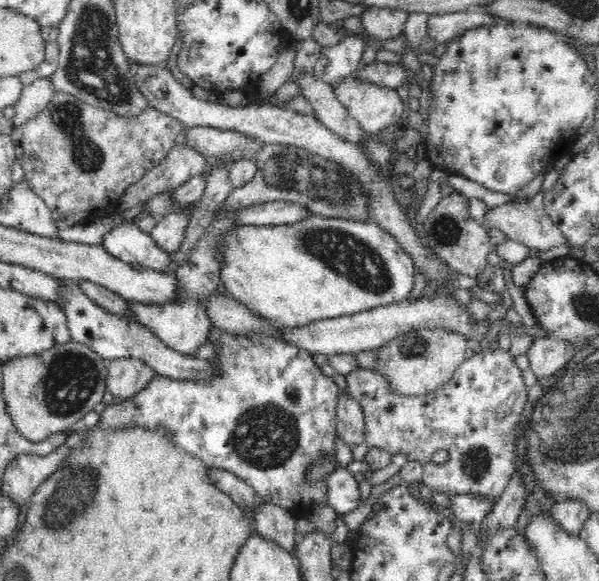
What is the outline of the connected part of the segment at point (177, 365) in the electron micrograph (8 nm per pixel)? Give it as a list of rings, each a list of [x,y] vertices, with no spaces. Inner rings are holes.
[[[60,279],[59,296],[62,311],[68,320],[68,329],[72,342],[86,345],[102,358],[114,360],[119,358],[138,358],[148,364],[160,379],[174,381],[206,381],[219,374],[218,364],[200,356],[190,357],[169,348],[156,334],[139,322],[131,322],[123,316],[113,314],[104,307],[97,306],[80,288],[79,283],[70,279]]]

